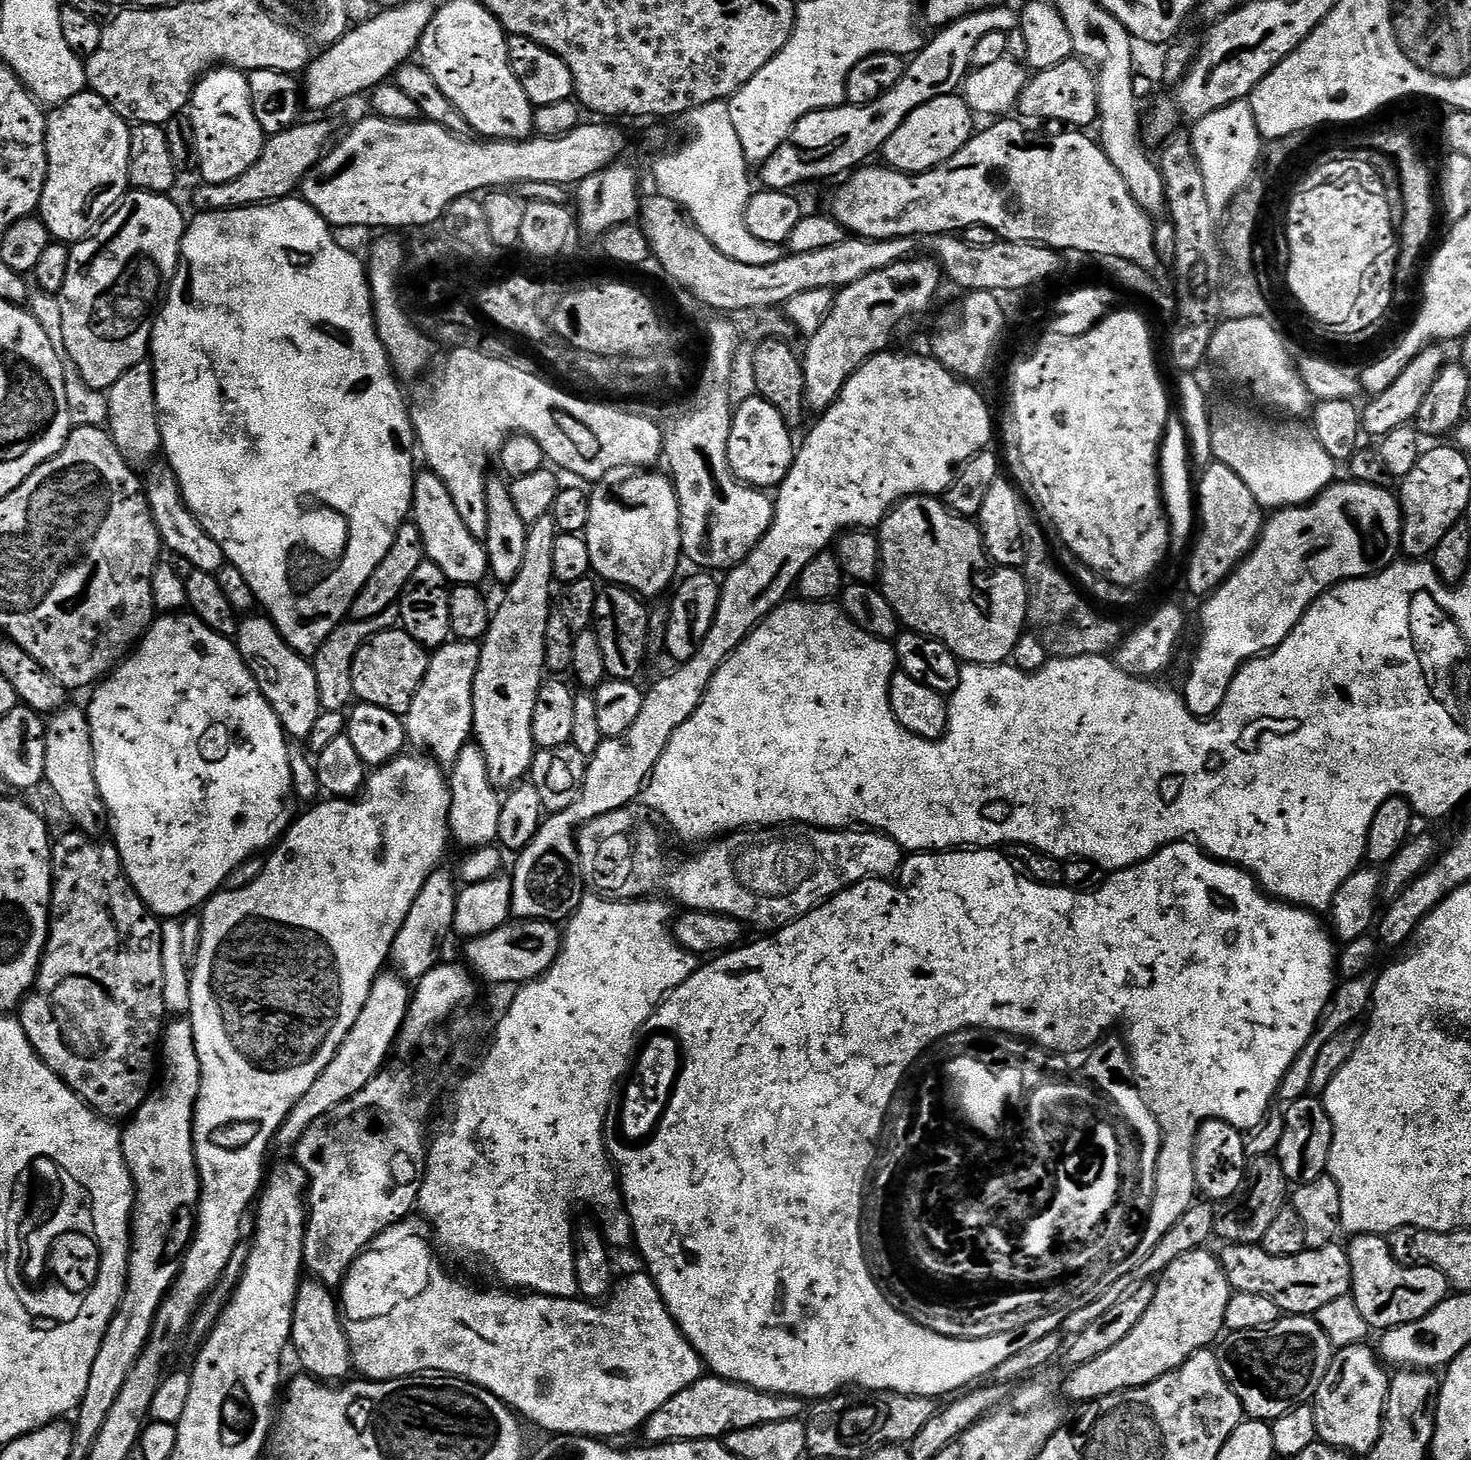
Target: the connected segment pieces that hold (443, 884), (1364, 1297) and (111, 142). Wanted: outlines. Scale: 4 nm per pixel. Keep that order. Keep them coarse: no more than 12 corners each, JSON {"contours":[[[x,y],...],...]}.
{"contours":[[[433,872],[392,943],[391,967],[420,980],[453,931],[458,884]],[[1384,1236],[1346,1248],[1350,1295],[1372,1330],[1426,1318],[1450,1295],[1437,1268],[1407,1268]],[[79,92],[47,113],[38,215],[79,244],[129,191],[132,128]]]}

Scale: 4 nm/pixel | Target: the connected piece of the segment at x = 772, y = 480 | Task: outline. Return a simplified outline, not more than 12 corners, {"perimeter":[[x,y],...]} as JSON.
{"perimeter":[[759,394],[732,414],[732,473],[779,489],[797,445]]}

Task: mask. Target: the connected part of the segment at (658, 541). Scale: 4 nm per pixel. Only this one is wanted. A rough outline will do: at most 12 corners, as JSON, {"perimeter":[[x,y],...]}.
{"perimeter":[[640,470],[591,489],[592,572],[641,598],[682,559],[676,485]]}

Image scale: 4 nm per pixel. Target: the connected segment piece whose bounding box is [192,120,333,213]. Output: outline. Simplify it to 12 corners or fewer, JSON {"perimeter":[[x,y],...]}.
{"perimeter":[[326,121],[267,137],[234,182],[201,183],[195,211],[289,199],[333,139]]}

